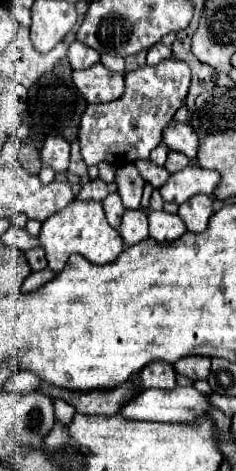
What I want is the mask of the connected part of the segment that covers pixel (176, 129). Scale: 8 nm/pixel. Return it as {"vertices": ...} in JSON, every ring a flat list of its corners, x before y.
{"vertices":[[171,121,165,129,163,129,163,141,169,149,179,151,183,155,187,155,189,159,195,159,197,153,197,145,199,145,199,137,193,131,191,125,187,123,177,123]]}

